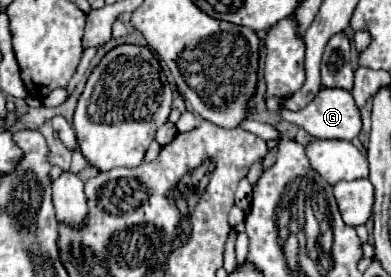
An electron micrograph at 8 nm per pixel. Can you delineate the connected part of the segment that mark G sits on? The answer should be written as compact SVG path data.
M321 88L321 92L313 98L313 102L309 106L305 106L299 112L291 112L291 110L283 108L279 112L279 116L287 122L301 126L315 138L329 138L329 140L353 140L355 136L359 136L361 126L363 126L361 112L359 112L351 92L341 90L341 88Z

